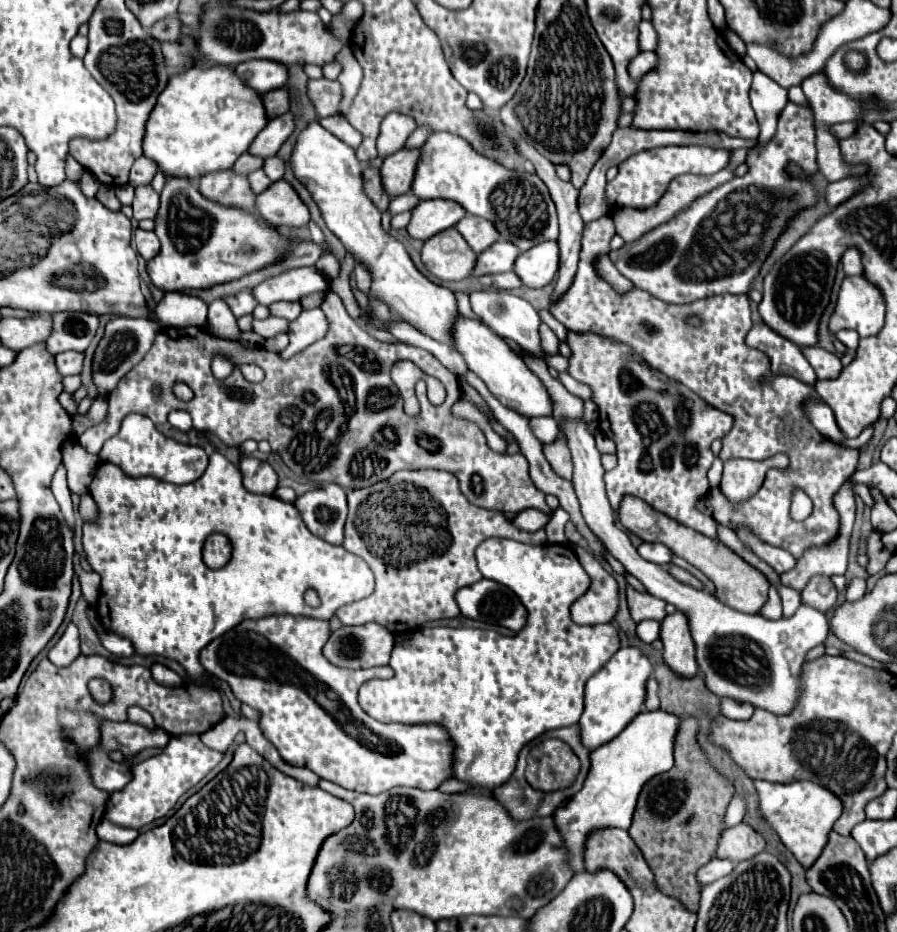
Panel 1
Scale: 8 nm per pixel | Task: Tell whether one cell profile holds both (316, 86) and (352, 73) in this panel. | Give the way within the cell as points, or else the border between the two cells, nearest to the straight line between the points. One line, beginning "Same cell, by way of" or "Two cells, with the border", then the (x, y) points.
Two cells, with the border (337, 80), (339, 81), (339, 83), (341, 83), (342, 90), (344, 93), (342, 103), (340, 104), (340, 114)

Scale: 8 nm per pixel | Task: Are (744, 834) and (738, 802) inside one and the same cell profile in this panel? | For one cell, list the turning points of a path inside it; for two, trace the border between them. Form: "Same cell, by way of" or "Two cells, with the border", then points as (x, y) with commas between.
Two cells, with the border (726, 828), (734, 827), (736, 824), (744, 822)

